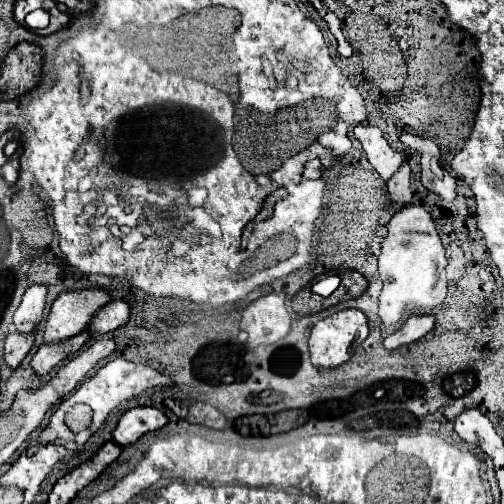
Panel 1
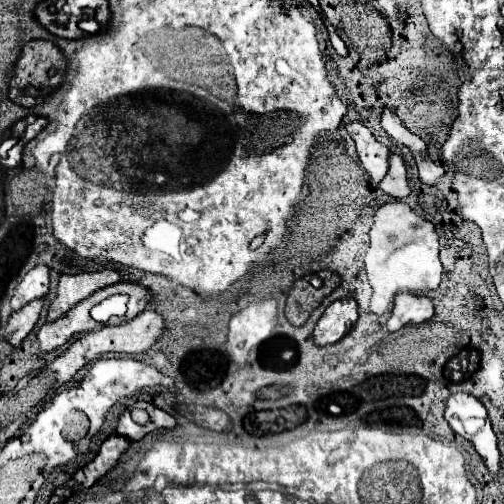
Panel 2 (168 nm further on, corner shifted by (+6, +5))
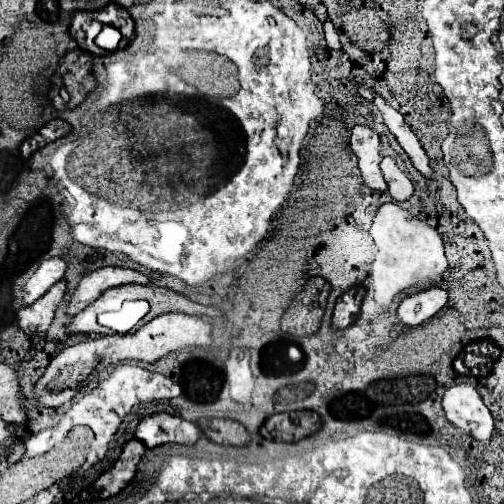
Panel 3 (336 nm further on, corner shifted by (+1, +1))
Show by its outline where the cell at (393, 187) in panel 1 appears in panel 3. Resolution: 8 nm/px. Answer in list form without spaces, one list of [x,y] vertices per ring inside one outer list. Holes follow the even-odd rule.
[[[384,157],[382,163],[380,163],[380,169],[382,169],[384,179],[388,183],[388,193],[394,197],[394,201],[410,199],[410,195],[414,191],[414,185],[406,177],[406,173],[396,165],[396,161],[392,157]]]

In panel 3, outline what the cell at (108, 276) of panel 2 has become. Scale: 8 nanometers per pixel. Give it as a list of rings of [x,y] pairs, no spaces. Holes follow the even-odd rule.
[[[102,267],[98,271],[92,271],[82,277],[78,287],[72,293],[72,299],[66,307],[66,315],[74,317],[80,313],[84,307],[88,307],[92,301],[96,301],[106,289],[118,287],[118,285],[128,285],[128,283],[140,283],[146,285],[148,277],[132,271],[132,269],[122,269],[122,267]]]

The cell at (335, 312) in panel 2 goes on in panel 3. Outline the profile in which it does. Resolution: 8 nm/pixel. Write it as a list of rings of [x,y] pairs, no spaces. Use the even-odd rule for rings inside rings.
[[[352,287],[348,291],[348,295],[344,293],[334,307],[334,315],[332,315],[332,327],[334,329],[346,329],[350,327],[358,313],[360,313],[360,305],[362,305],[362,297],[364,297],[366,289],[364,287]]]

